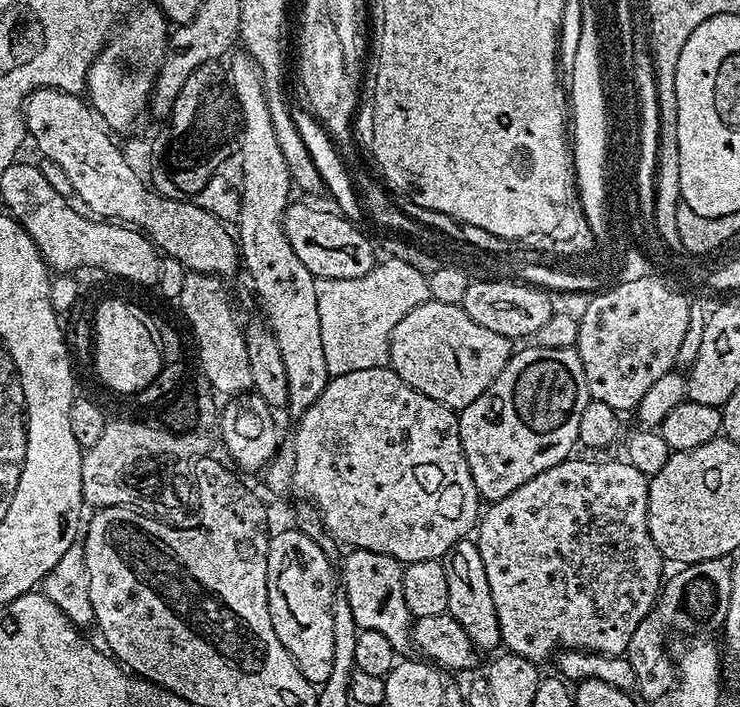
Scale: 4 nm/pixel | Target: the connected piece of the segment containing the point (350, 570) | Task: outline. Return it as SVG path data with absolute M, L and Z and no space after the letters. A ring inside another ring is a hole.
M354 548L345 551L344 561L338 564L338 584L342 595L354 614L357 629L378 630L398 654L404 654L414 644L412 612L406 606L406 594L402 594L402 578L405 565L386 554L374 554L370 550Z

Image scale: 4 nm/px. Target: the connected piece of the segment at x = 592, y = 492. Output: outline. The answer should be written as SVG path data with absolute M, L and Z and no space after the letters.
M569 458L558 466L550 466L550 470L542 470L542 474L538 474L534 478L530 478L530 482L526 482L522 486L518 486L518 490L514 490L510 494L506 494L506 498L491 501L483 509L482 515L478 520L478 531L475 533L474 539L478 550L482 554L482 566L486 566L486 579L490 581L490 594L494 598L494 610L498 610L498 626L500 627L500 639L503 647L509 652L518 654L527 660L543 662L544 659L555 657L561 650L579 650L581 652L598 652L601 656L624 656L630 646L630 638L634 635L634 630L638 630L638 626L642 622L642 618L646 618L650 614L650 610L656 605L656 597L660 594L662 581L665 579L666 561L660 555L658 546L654 546L654 538L650 538L650 526L648 525L648 482L649 477L642 474L642 470L638 470L627 459L620 460L576 460L577 458Z

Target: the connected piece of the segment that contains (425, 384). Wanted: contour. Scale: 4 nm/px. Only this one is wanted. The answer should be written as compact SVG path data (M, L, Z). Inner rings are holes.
M428 299L426 303L419 304L398 326L394 326L394 334L388 343L388 364L414 390L426 394L426 398L434 398L434 402L445 404L447 408L462 410L478 398L502 374L514 351L513 341L502 334L494 334L494 330L486 330L486 326L478 326L470 314L464 312L458 304L443 304L437 300Z

